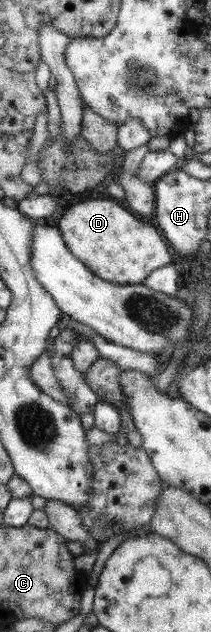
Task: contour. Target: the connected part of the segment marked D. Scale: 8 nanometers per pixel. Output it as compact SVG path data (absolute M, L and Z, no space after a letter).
M93 199L67 207L57 221L57 229L67 250L87 269L99 273L102 281L117 285L142 284L153 269L169 263L169 249L157 231L111 200Z

